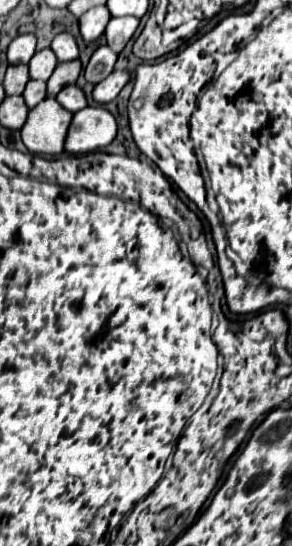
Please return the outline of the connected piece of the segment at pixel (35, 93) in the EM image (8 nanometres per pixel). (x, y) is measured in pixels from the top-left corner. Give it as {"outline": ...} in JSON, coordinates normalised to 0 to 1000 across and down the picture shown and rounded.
{"outline":[[[99,147],[86,158],[86,168],[79,168],[79,179],[99,198],[120,198],[154,179],[154,150]]]}

